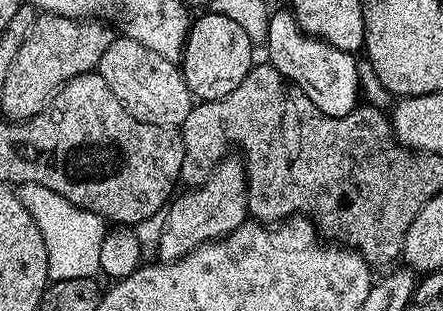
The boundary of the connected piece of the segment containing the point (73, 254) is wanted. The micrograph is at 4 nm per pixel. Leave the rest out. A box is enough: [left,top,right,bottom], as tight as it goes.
[18,184,105,280]

